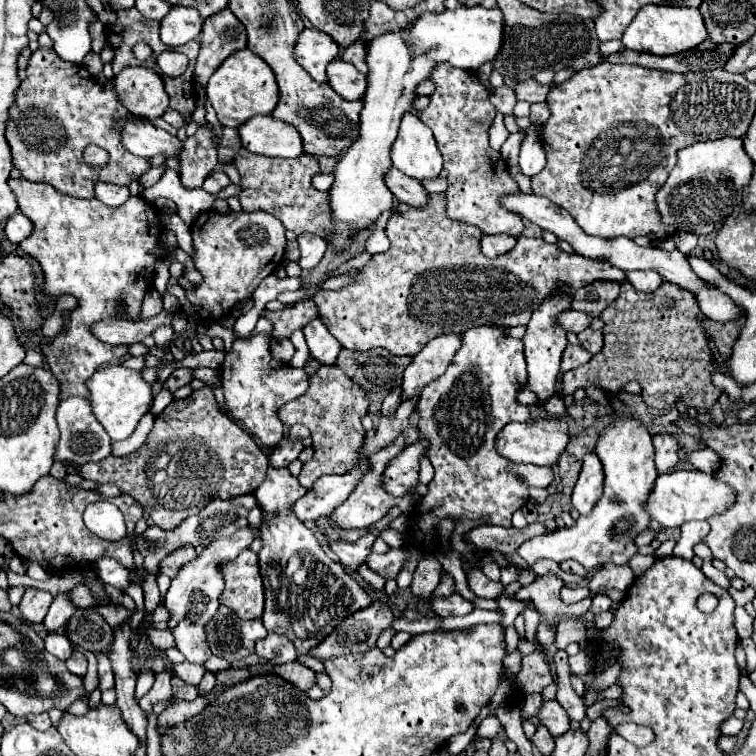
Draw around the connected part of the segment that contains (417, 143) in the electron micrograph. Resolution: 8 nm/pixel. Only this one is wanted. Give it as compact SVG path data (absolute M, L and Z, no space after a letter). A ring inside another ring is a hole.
M406 113L392 145L392 163L404 175L430 181L442 171L442 155L436 147L432 131L414 115Z

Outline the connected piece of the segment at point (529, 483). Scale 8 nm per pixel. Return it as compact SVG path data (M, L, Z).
M480 325L472 327L462 335L462 349L456 353L454 361L448 365L446 373L424 387L420 393L420 437L428 437L430 449L428 459L434 467L434 479L428 485L428 495L420 499L412 507L412 513L408 515L410 533L414 533L416 541L428 549L434 547L434 533L438 531L438 523L446 517L456 521L456 529L452 533L450 545L458 549L460 553L478 549L468 545L462 535L484 521L490 525L512 525L512 513L526 505L528 501L528 489L530 487L548 487L554 479L554 473L550 467L538 467L538 465L516 465L504 457L498 455L494 449L494 439L498 431L510 423L510 421L528 421L530 411L528 407L520 405L516 401L518 389L526 385L526 361L524 361L524 343L522 339L514 339L506 333L506 327L502 325Z

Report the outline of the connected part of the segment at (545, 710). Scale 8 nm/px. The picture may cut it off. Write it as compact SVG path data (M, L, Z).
M544 701L542 709L538 713L538 719L542 721L542 725L546 725L550 729L550 733L554 737L560 737L562 733L566 733L570 729L570 717L558 701Z

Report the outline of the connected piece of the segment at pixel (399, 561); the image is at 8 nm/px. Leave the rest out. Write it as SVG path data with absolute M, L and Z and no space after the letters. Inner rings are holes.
M400 547L400 549L390 549L386 555L378 555L372 553L368 555L366 563L370 569L376 569L376 573L380 573L382 577L396 577L404 565L404 561L410 557L410 549L408 547Z

